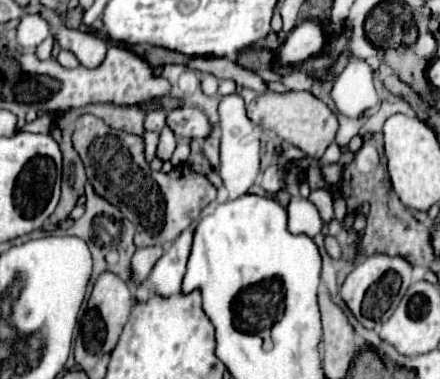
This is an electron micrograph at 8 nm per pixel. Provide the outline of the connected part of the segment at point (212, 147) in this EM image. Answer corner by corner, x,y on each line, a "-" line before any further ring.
209,134
205,140
201,140
203,144
203,152
207,156
207,160
211,162
211,166
219,166
219,136
217,134

